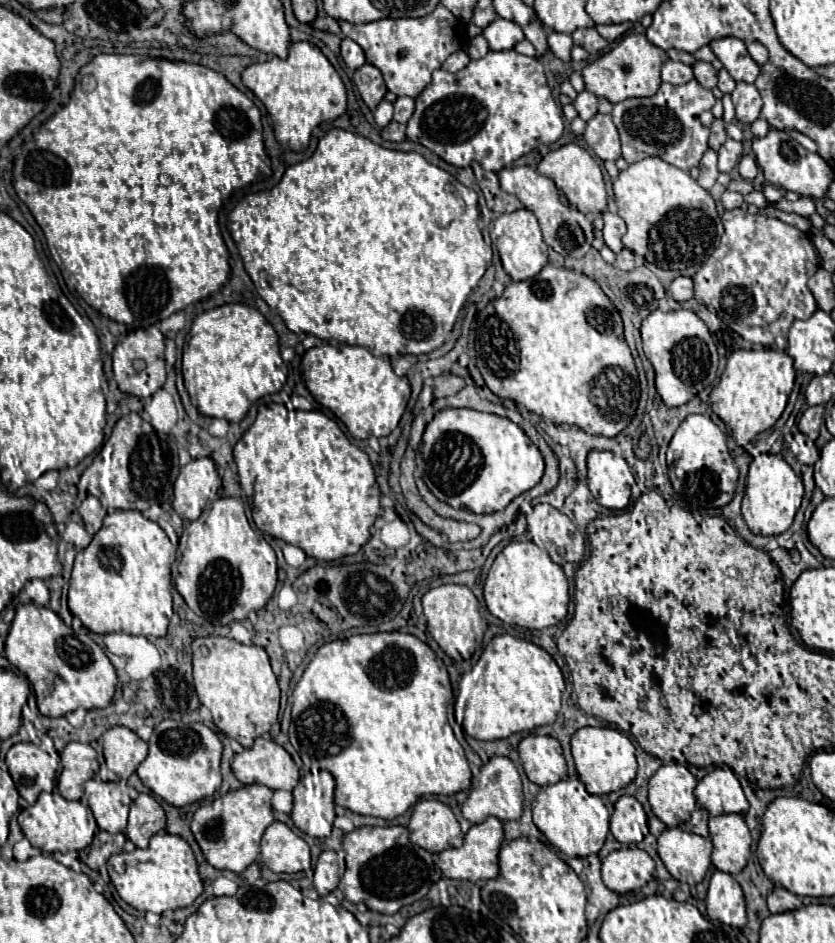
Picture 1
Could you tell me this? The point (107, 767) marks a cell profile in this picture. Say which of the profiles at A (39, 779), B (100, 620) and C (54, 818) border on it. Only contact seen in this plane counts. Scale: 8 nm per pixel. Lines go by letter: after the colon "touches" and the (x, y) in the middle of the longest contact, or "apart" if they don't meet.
A: apart
B: apart
C: apart

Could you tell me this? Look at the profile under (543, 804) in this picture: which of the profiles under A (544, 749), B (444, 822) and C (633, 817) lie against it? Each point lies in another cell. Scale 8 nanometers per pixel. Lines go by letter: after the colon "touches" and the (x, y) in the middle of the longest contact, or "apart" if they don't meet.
A: touches (551, 783)
B: apart
C: touches (608, 822)

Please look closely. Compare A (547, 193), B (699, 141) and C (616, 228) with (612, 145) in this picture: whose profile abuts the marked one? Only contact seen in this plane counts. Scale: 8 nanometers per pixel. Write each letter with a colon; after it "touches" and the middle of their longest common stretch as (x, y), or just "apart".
A: apart
B: touches (618, 133)
C: apart

